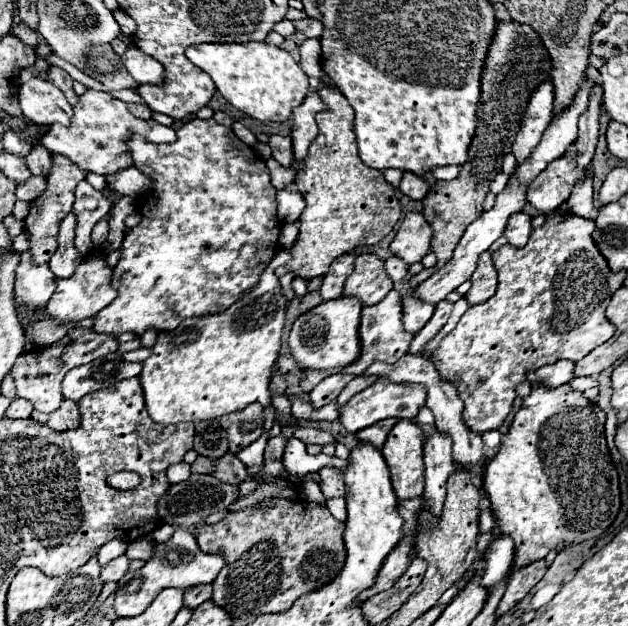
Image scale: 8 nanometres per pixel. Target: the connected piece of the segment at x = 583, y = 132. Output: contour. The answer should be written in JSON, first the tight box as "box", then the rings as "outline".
{"box":[574,84,602,168],"outline":[[[596,84],[596,90],[592,90],[592,102],[590,102],[588,110],[580,116],[580,124],[578,124],[580,130],[578,130],[578,138],[574,142],[574,146],[580,150],[580,158],[578,158],[580,168],[590,166],[594,150],[596,150],[600,102],[602,102],[602,86]]]}

